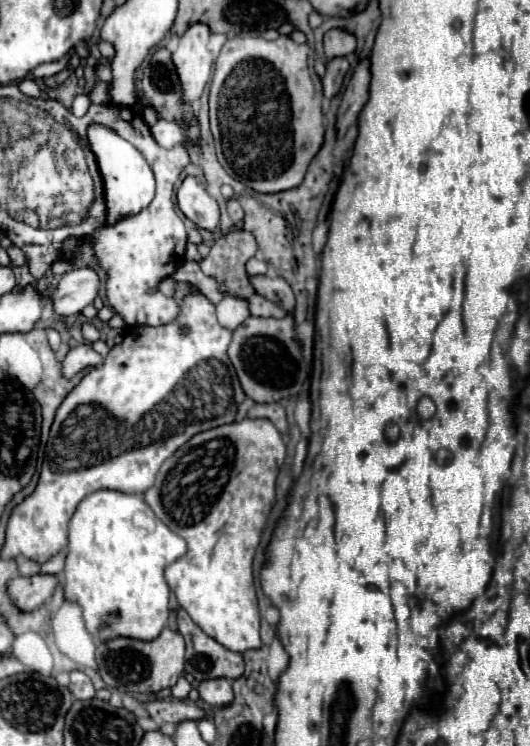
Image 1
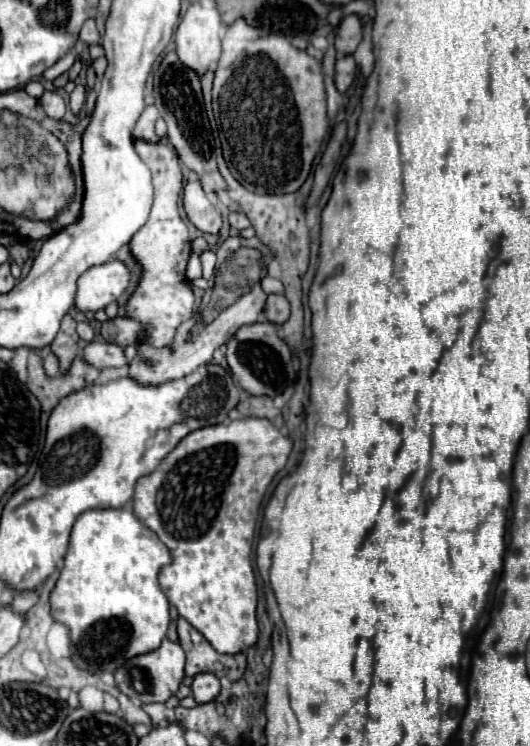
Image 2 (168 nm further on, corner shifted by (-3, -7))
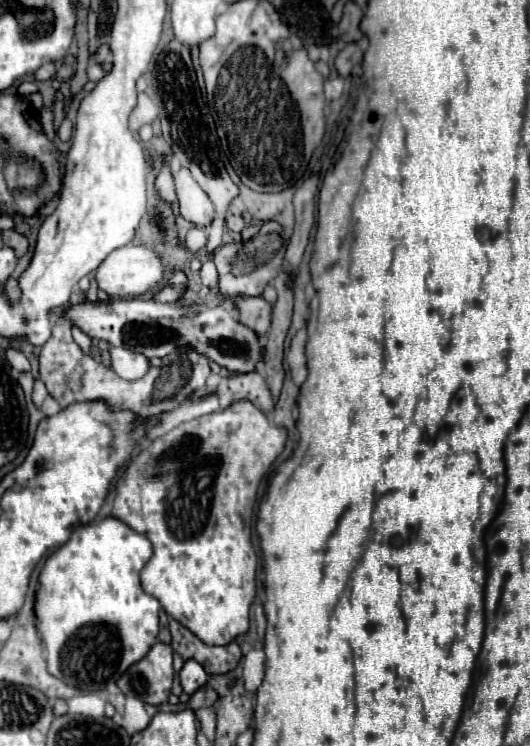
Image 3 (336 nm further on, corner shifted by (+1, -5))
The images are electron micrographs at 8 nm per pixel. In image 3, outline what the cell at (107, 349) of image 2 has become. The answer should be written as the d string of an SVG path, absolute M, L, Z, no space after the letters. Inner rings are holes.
M110 348L110 354L112 354L112 370L126 380L142 378L150 370L150 360L144 354L136 354L124 348Z

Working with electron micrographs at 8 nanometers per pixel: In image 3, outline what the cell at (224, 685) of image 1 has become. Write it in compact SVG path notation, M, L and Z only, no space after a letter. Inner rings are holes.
M186 660L182 670L180 670L180 682L186 694L194 694L200 686L204 686L208 680L208 674L204 672L204 668L198 662Z

